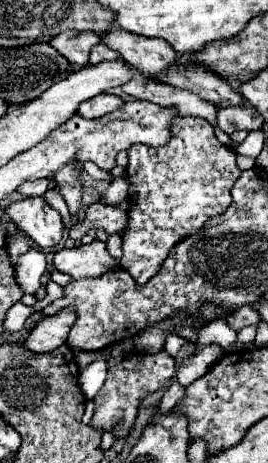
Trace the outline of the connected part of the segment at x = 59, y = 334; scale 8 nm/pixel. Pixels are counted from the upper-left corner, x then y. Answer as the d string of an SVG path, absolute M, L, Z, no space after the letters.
M59 311L53 317L45 317L29 331L27 339L23 341L23 347L33 353L49 353L65 345L73 319L73 311Z

